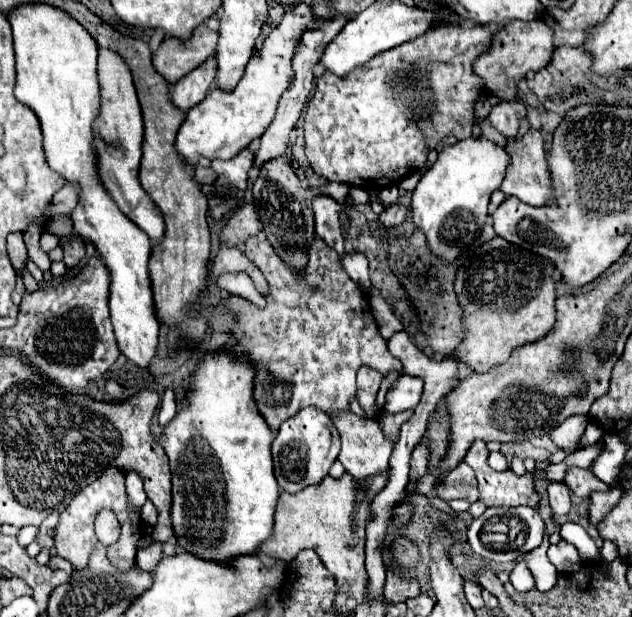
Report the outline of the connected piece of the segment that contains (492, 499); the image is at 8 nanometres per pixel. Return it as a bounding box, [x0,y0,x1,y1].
[463,440,539,506]

